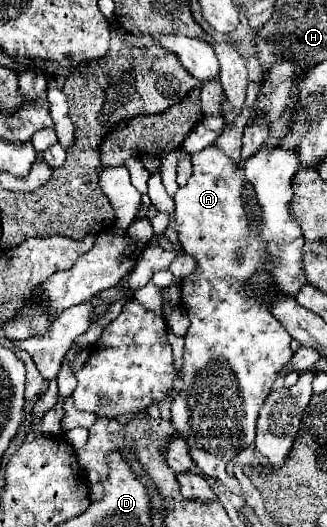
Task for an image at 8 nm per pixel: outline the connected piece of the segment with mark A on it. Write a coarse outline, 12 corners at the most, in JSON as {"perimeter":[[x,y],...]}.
{"perimeter":[[215,144],[173,194],[173,426],[203,476],[253,444],[291,336],[249,290],[307,282],[297,150]]}

